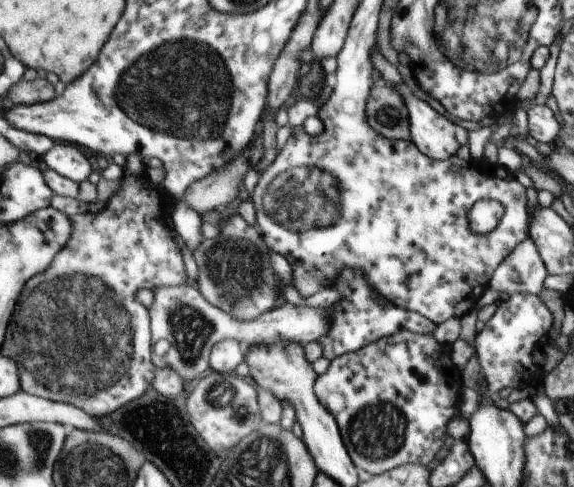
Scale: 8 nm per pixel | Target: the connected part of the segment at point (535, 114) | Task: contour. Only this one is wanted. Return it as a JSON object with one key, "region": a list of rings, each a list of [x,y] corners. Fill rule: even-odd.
{"region":[[[526,105],[528,134],[538,143],[551,144],[558,135],[558,123],[546,105]]]}

